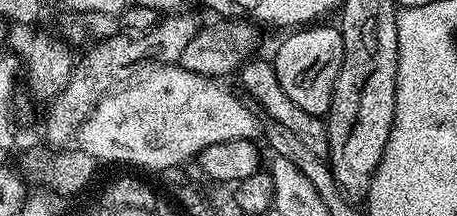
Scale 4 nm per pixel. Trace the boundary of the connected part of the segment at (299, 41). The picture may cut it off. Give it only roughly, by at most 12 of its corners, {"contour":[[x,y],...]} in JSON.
{"contour":[[336,24],[290,32],[271,57],[279,87],[324,118],[344,59]]}

